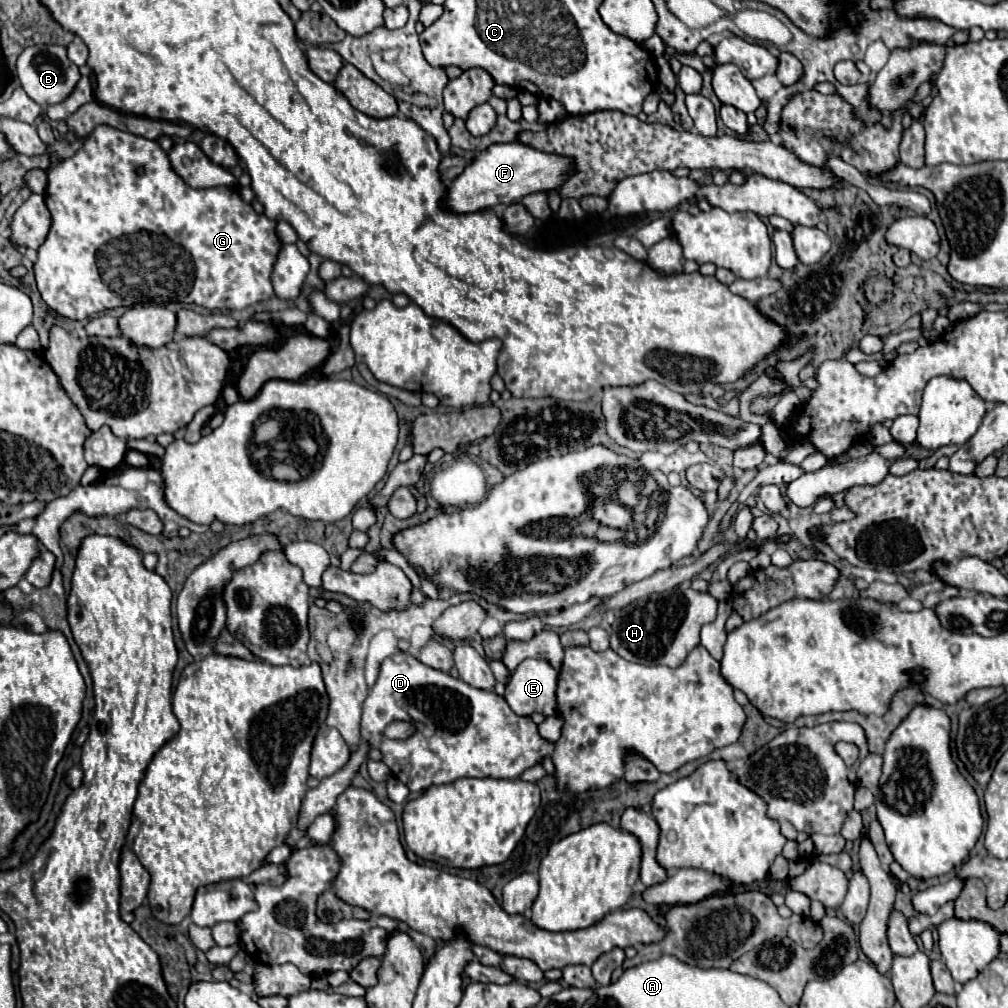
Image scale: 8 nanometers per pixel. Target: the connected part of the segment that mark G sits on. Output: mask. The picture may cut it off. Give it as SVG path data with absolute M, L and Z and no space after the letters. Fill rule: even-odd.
M99 126L99 128L95 128L95 132L89 134L89 138L75 152L75 156L61 160L47 174L49 174L49 184L47 184L43 198L51 212L51 228L49 228L45 242L37 250L37 262L33 264L33 272L35 272L37 288L39 288L43 302L57 314L61 314L69 320L85 320L85 318L95 316L109 308L117 308L117 306L131 308L135 304L147 304L147 302L151 302L151 304L169 304L169 302L197 304L197 306L203 306L209 310L243 310L251 304L257 304L257 302L263 302L263 300L269 300L275 296L273 286L271 286L271 270L273 270L275 258L281 248L281 242L275 234L277 222L269 220L263 214L257 214L251 208L251 204L241 200L241 196L235 188L215 186L215 188L199 190L199 188L187 186L181 180L181 176L173 170L167 152L163 152L157 142L147 140L143 136L135 136L131 132L121 132L117 128ZM137 168L143 168L145 172L139 176Z

